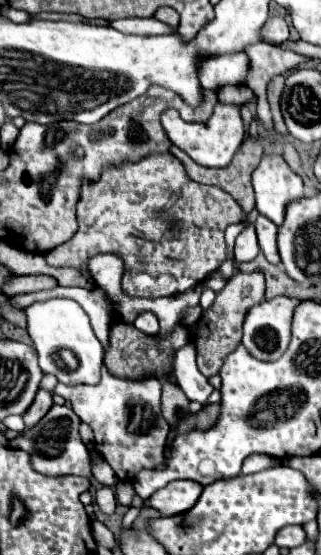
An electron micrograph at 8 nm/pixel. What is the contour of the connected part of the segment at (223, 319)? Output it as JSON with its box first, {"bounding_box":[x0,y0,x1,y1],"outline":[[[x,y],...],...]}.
{"bounding_box":[194,272,264,376],"outline":[[[238,272],[216,294],[214,304],[204,312],[204,316],[200,318],[194,330],[198,332],[196,334],[196,360],[198,360],[198,370],[202,374],[206,376],[218,374],[222,358],[228,356],[228,352],[232,352],[232,348],[236,348],[236,344],[240,344],[242,340],[242,320],[240,318],[246,316],[248,308],[262,302],[262,298],[264,298],[264,274],[262,272],[252,272],[252,274]]]}

